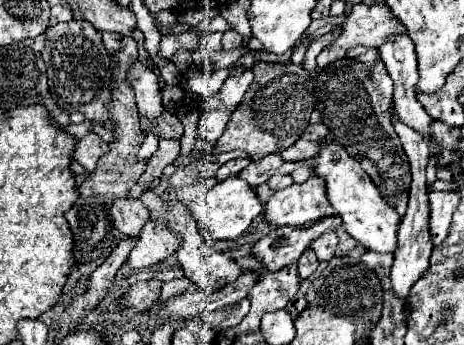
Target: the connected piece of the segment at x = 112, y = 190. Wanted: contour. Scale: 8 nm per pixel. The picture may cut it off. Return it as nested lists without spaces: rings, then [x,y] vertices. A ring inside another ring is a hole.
[[[124,37],[122,39],[122,49],[118,53],[118,69],[116,69],[116,83],[118,89],[112,91],[112,121],[116,123],[114,135],[116,141],[110,143],[110,151],[100,157],[96,171],[92,171],[88,175],[88,179],[80,185],[80,197],[76,201],[76,205],[66,213],[66,219],[70,223],[70,229],[74,233],[74,265],[72,265],[72,273],[64,285],[64,299],[66,297],[76,297],[80,293],[86,291],[88,287],[88,277],[90,273],[104,261],[104,257],[112,251],[114,241],[120,241],[124,235],[116,231],[112,215],[110,215],[110,207],[116,203],[116,199],[120,197],[128,197],[130,189],[136,185],[136,181],[140,179],[140,175],[146,171],[148,161],[140,161],[136,157],[136,149],[140,149],[140,141],[144,139],[140,125],[138,125],[138,111],[136,111],[136,101],[134,101],[134,93],[132,87],[126,81],[126,73],[130,69],[130,65],[138,59],[138,51],[136,51],[136,41],[132,37]]]

